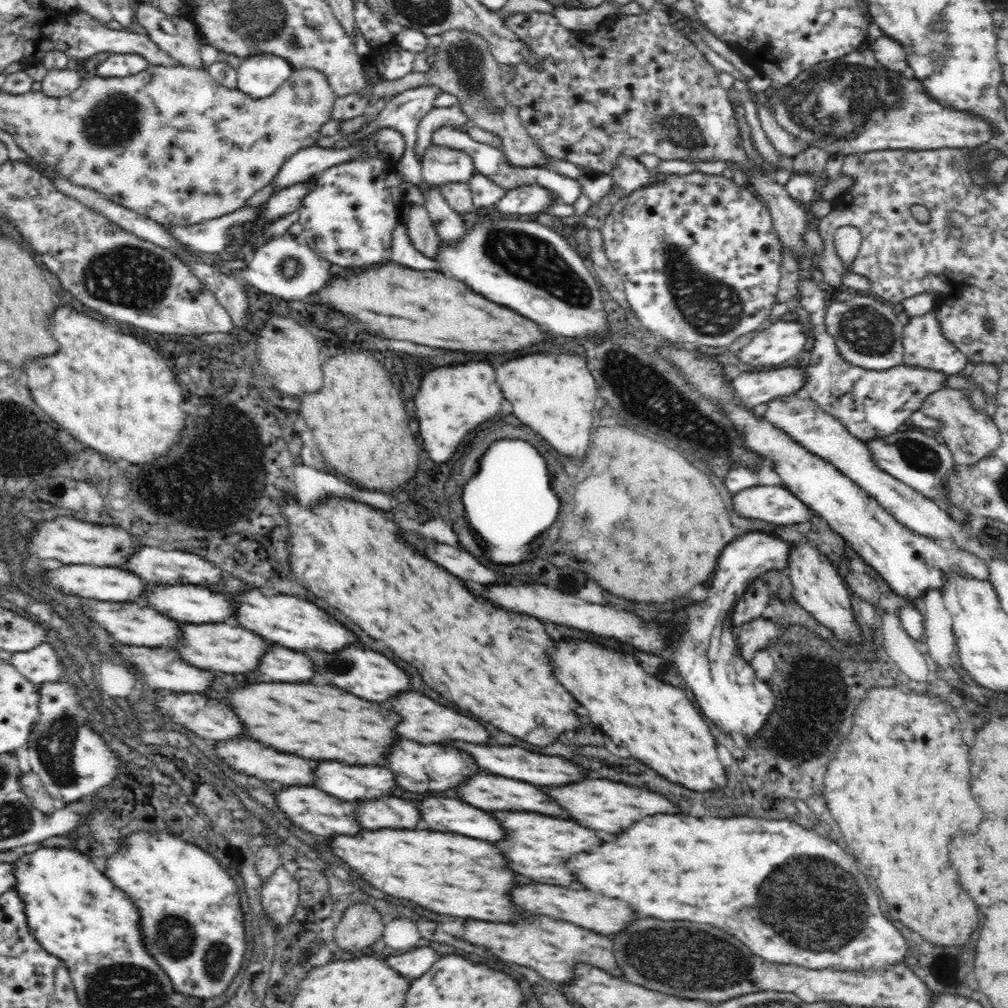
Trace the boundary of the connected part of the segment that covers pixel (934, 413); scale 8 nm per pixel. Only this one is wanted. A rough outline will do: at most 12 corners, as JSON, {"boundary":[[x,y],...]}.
{"boundary":[[944,387],[921,411],[942,421],[933,434],[954,464],[976,464],[1001,432],[960,389]]}

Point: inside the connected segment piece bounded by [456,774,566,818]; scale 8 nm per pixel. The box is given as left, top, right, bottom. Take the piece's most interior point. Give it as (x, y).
(485, 791)

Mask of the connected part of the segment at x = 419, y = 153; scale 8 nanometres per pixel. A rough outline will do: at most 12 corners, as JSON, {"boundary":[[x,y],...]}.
{"boundary":[[461,103],[434,107],[417,129],[414,151],[423,157],[440,128],[468,122]]}

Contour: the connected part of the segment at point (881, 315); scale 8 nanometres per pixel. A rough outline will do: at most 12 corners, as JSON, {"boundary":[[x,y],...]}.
{"boundary":[[869,293],[828,303],[840,358],[868,370],[903,364],[903,326]]}

